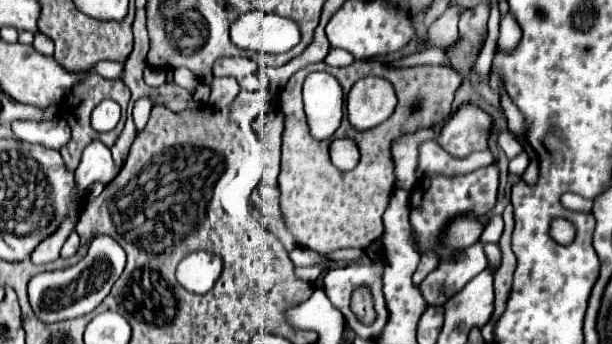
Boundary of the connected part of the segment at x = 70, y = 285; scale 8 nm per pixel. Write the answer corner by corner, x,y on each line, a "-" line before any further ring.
105,234
95,236
93,242
89,244
87,256
83,260
79,260
75,266
71,266
67,270
39,272
31,278
29,302
31,302
35,316
41,322
51,324
51,322
77,318
77,316
91,312
105,300
111,286
121,276
121,272
125,268
125,260
127,260
125,250
111,236
105,236

